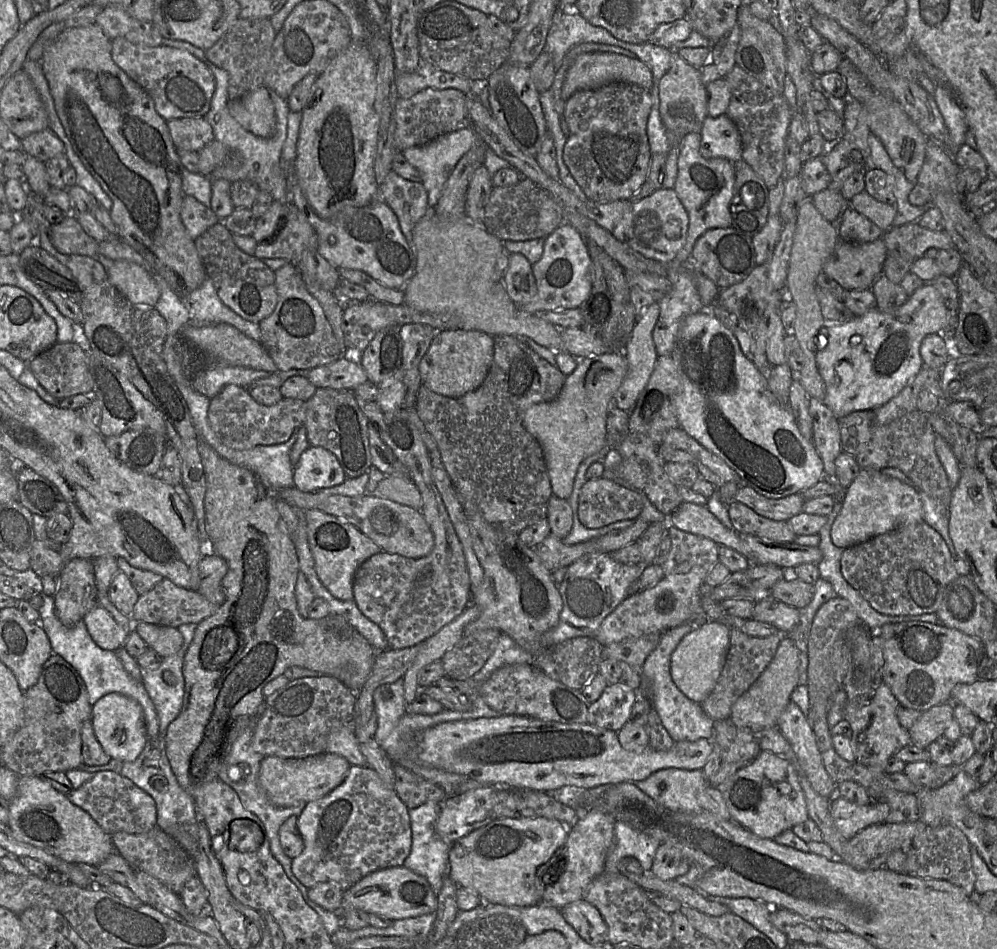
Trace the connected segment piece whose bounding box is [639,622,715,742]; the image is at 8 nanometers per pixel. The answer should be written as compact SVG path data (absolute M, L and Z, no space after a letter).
M687 622L662 632L659 644L647 657L641 668L639 695L648 698L657 711L661 723L672 739L677 741L697 741L701 738L713 740L714 723L702 709L700 703L688 698L674 683L671 676L671 656L685 635L696 628Z

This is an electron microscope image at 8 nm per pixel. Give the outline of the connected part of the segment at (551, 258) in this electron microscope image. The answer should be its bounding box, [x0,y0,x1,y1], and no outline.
[519,222,591,314]

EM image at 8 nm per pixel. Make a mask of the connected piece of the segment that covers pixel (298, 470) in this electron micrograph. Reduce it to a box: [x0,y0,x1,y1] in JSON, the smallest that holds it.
[293,446,346,492]

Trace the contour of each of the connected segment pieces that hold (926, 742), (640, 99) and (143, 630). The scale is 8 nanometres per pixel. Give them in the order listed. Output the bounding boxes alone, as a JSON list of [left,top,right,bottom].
[[908,702,954,749],[563,82,652,203],[133,622,183,658]]

